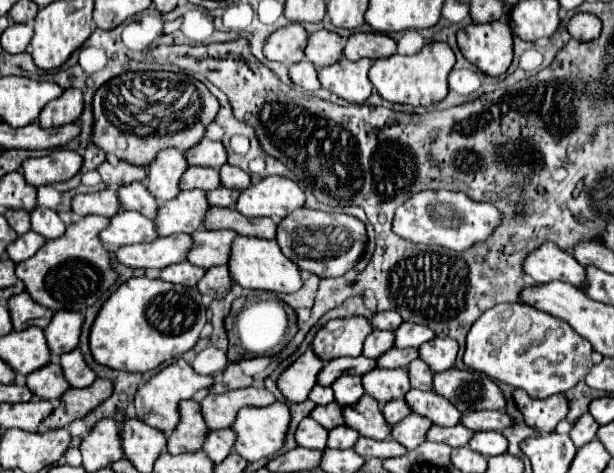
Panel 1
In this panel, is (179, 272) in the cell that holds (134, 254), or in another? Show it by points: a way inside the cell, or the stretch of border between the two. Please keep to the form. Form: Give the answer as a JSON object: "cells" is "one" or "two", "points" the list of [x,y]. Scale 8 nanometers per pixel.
{"cells":"two","points":[[162,270],[164,269],[164,267],[168,267],[168,265],[173,265],[174,263],[181,263],[182,261],[187,260]]}

